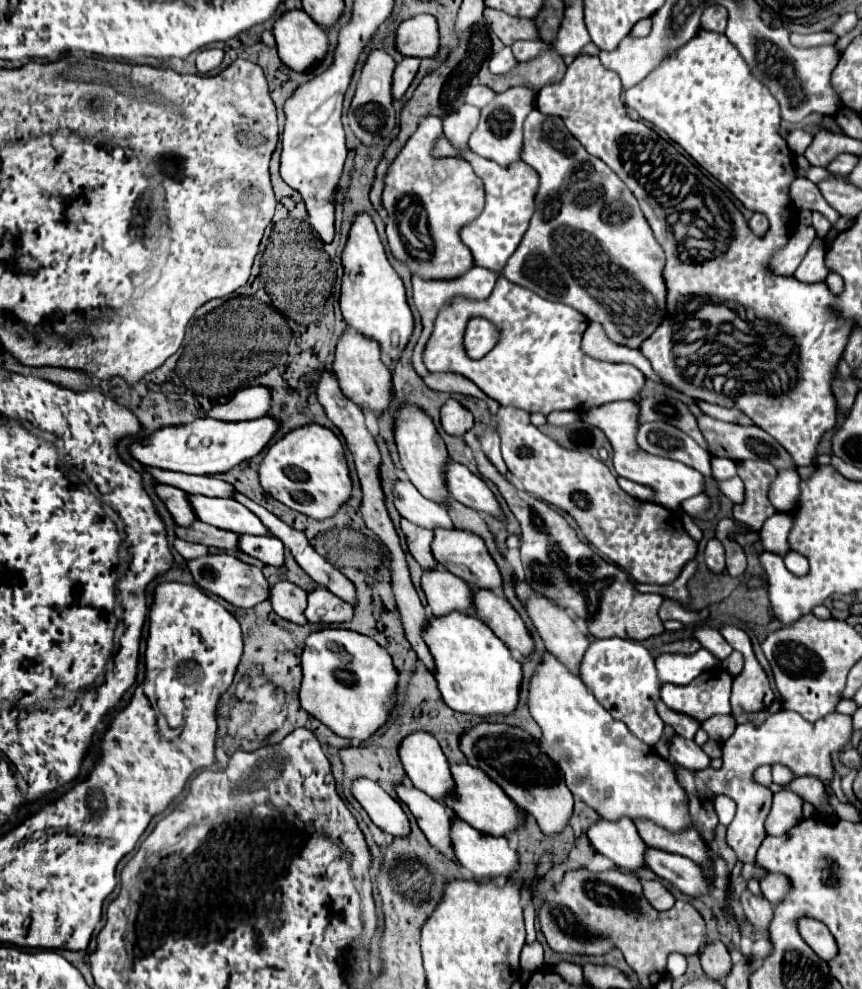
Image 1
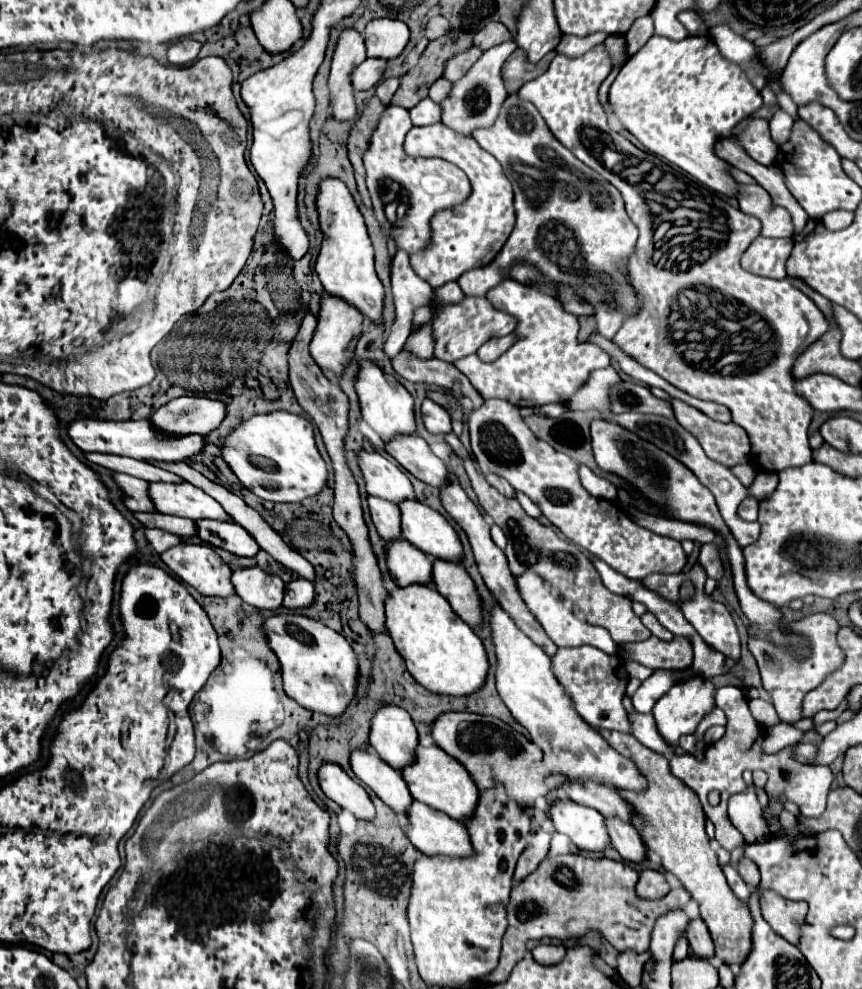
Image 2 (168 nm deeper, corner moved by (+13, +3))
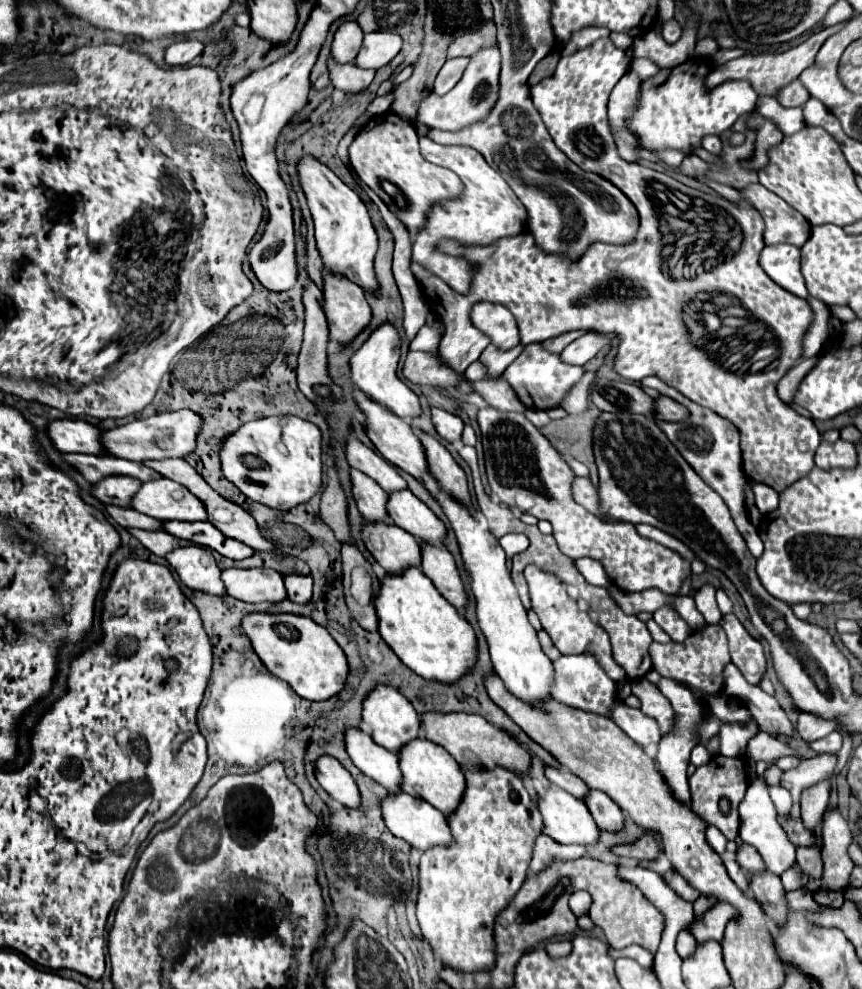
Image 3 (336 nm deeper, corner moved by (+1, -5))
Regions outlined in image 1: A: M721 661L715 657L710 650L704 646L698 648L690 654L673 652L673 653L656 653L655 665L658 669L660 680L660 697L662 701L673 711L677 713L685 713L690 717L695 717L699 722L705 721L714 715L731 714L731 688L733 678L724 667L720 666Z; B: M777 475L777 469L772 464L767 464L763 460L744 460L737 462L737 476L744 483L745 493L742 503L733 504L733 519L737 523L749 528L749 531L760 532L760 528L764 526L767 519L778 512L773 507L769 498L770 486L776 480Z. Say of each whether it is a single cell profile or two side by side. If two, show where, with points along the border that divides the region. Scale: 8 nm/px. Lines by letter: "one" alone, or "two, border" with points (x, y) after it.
A: two, border (719, 666), (707, 668), (686, 684), (668, 681), (661, 684)
B: one

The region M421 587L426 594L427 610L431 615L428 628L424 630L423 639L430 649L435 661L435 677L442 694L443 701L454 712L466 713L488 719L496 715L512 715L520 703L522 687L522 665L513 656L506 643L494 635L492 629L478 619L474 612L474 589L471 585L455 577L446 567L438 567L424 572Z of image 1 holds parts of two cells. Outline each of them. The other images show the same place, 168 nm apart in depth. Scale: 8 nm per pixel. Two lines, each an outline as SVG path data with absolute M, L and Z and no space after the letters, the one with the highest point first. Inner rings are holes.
M446 567L424 572L421 587L426 594L427 610L431 616L444 617L452 612L473 615L474 589L455 577Z
M452 612L444 617L434 617L424 630L423 639L430 649L435 661L435 677L442 694L443 701L454 712L466 713L471 716L480 716L488 719L496 715L512 715L520 703L522 687L522 665L520 660L513 656L506 643L494 635L492 629L484 624L478 616L463 615Z

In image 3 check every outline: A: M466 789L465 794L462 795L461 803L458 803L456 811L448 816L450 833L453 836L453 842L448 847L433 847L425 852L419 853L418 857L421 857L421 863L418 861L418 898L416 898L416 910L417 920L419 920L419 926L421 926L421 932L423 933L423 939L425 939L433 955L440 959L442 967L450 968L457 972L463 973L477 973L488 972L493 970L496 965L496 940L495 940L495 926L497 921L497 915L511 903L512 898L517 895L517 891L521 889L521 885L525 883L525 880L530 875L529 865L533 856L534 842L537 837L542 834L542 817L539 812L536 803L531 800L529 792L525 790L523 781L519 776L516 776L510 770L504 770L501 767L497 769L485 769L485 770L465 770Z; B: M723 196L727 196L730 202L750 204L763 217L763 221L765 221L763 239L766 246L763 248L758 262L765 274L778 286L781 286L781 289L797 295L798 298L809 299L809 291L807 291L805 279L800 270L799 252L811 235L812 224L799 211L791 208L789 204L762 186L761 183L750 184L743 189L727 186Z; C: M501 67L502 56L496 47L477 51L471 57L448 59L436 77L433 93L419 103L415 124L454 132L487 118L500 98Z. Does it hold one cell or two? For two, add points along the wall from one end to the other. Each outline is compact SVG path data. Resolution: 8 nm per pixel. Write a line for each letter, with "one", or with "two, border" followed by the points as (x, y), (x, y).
A: one
B: two, border (766, 245), (785, 242), (795, 245), (799, 249)
C: two, border (470, 57), (460, 80), (449, 91), (442, 95), (433, 93)

